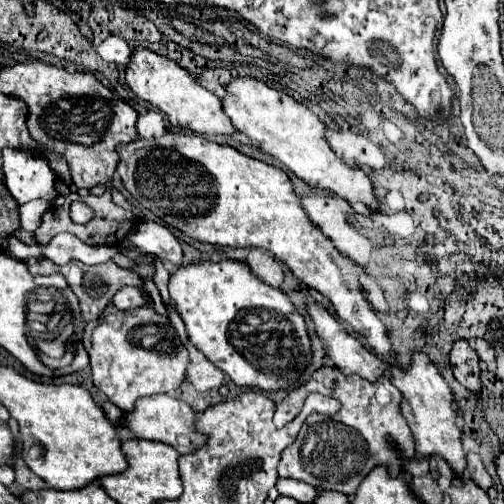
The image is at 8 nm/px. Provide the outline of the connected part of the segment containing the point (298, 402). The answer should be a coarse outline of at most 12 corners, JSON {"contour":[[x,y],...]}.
{"contour":[[321,367],[289,389],[275,419],[311,391],[339,399],[283,449],[279,477],[355,495],[377,465],[401,477],[411,429],[369,383]]}

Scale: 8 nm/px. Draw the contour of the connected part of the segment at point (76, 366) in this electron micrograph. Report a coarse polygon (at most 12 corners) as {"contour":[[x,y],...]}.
{"contour":[[75,342],[75,357],[67,373],[83,369],[89,359],[85,349]]}

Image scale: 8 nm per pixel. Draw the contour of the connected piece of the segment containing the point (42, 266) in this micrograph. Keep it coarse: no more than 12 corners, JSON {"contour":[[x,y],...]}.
{"contour":[[49,259],[29,265],[35,273],[63,273],[79,299],[81,317],[97,321],[123,285],[143,285],[113,261],[63,267]]}

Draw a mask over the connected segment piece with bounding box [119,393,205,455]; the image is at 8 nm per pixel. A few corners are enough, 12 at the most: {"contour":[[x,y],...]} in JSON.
{"contour":[[167,395],[141,397],[119,427],[193,453],[195,413]]}

